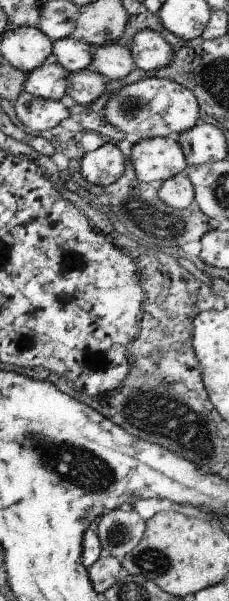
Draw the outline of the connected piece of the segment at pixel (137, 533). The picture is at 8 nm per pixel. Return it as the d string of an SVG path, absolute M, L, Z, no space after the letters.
M133 507L108 511L100 518L97 536L102 555L113 555L122 561L139 544L145 532L145 520Z

